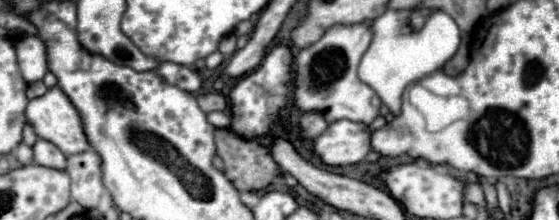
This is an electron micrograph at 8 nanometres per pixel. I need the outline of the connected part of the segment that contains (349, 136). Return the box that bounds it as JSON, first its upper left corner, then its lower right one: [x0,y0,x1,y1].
[312,120,370,166]

